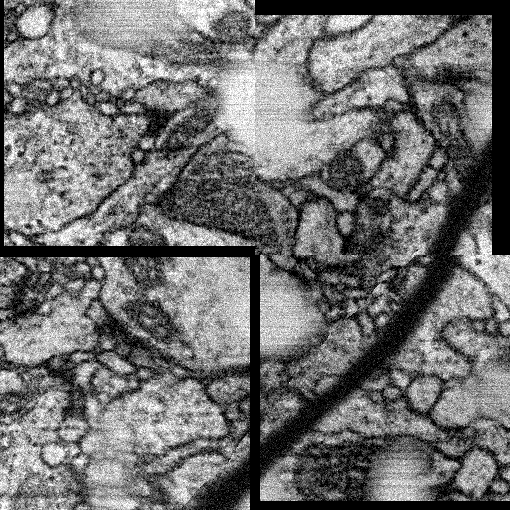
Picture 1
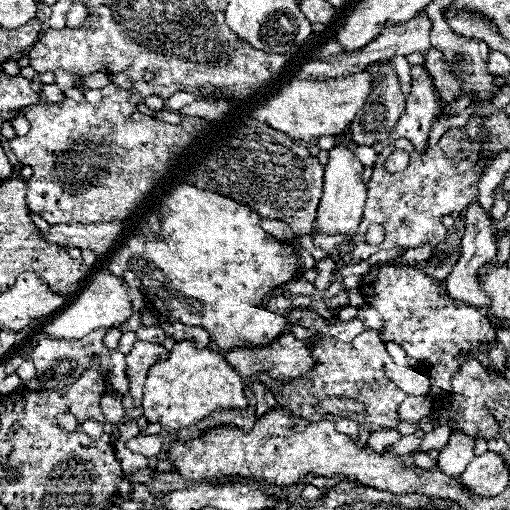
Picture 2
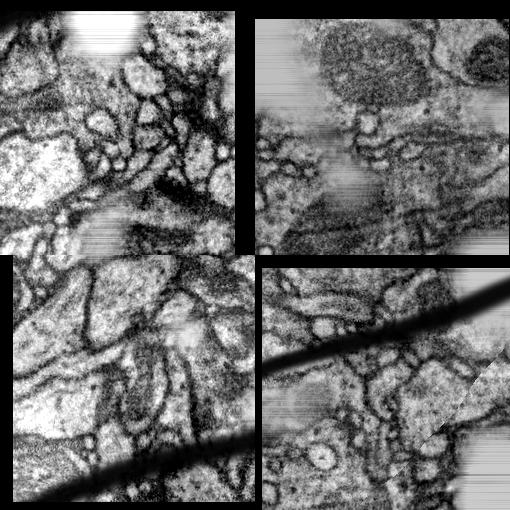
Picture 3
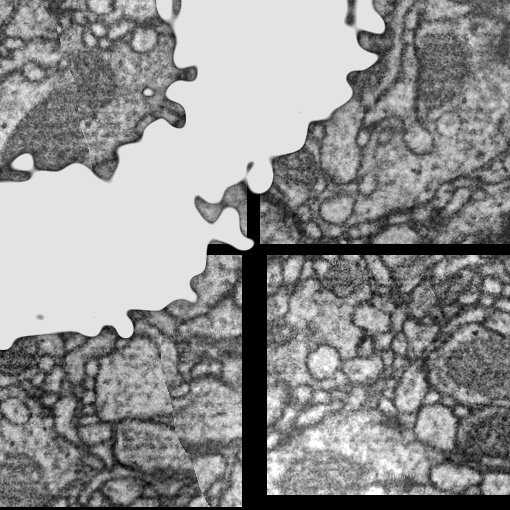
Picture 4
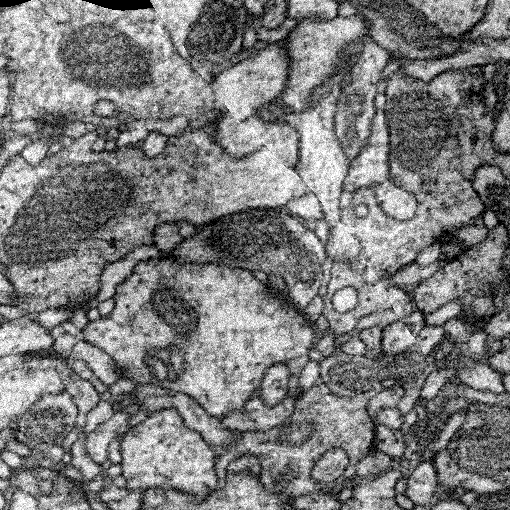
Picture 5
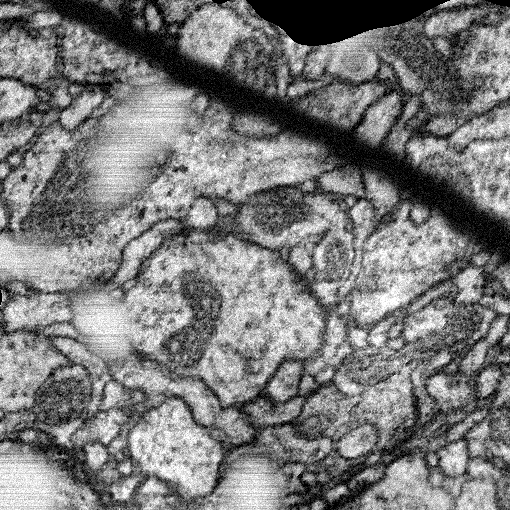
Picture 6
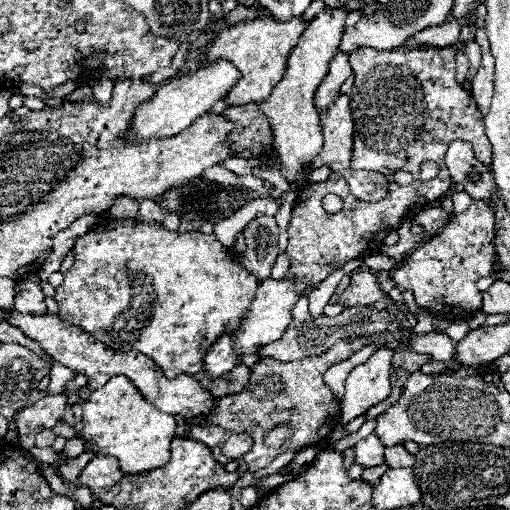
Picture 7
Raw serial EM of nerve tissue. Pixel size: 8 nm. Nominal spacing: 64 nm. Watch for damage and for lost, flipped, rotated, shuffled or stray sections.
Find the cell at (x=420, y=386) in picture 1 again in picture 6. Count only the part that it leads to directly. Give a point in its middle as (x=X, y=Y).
(x=454, y=459)

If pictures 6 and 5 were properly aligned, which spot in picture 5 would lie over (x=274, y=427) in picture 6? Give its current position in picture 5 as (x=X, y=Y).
(x=266, y=434)

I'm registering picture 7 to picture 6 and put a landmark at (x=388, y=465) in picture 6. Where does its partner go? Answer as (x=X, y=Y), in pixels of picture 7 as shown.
(x=312, y=453)

